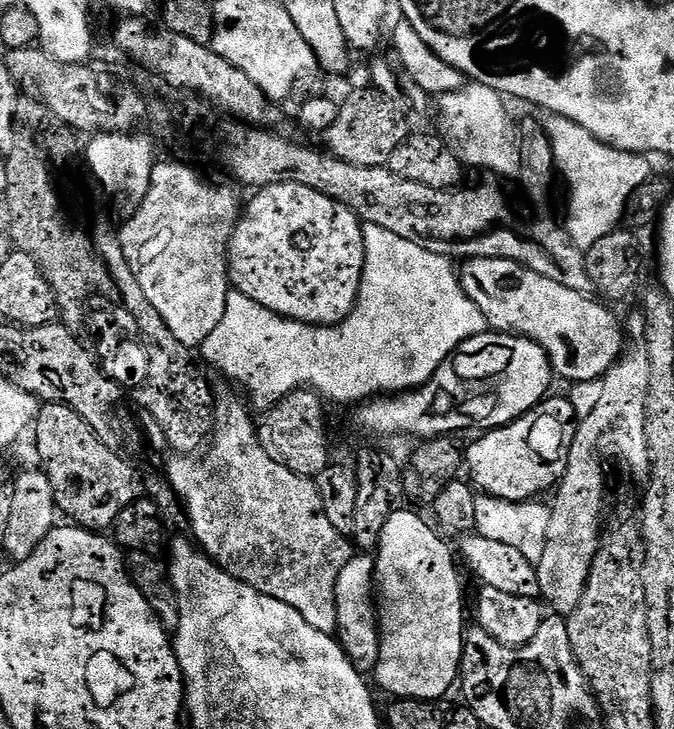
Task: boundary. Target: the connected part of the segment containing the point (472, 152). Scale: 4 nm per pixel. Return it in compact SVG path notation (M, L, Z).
M474 82L459 92L441 95L437 102L441 137L462 164L470 168L482 168L506 178L515 179L519 175L521 160L515 144L516 130L510 124L510 116L505 106L507 103L500 93Z

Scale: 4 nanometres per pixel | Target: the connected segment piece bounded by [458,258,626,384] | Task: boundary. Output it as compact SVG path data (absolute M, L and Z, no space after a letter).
M474 258L459 265L462 290L482 310L488 328L533 340L548 355L552 371L576 384L599 381L616 365L626 347L626 332L607 303L569 290L562 282L542 278L518 262L502 258Z

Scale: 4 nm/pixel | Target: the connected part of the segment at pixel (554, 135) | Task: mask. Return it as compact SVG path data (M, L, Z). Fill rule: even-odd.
M551 115L548 120L544 125L554 150L557 173L561 181L566 182L564 227L572 244L585 252L621 225L629 197L638 186L651 179L652 166L645 155L618 151L594 139L568 118Z

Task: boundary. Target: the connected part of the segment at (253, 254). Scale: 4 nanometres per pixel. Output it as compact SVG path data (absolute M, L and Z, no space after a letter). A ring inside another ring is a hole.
M283 184L282 186L270 186L259 189L252 201L247 201L242 215L236 221L236 228L232 231L232 237L228 243L228 278L231 287L235 291L246 294L258 306L270 310L278 316L284 316L287 320L297 320L302 324L319 324L327 326L329 324L340 324L351 314L356 305L358 290L362 282L362 270L364 269L364 224L359 216L353 214L346 206L326 198L326 194L318 194L318 190L310 190L310 186L294 186L293 184Z

